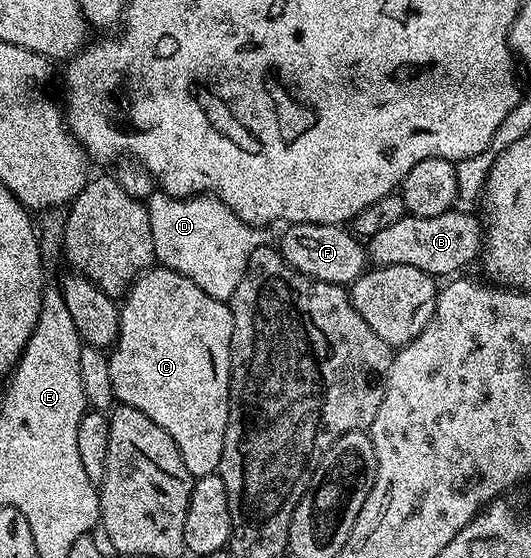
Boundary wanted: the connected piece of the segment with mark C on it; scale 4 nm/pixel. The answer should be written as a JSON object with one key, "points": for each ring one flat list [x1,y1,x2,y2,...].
{"points":[[153,266,142,272,133,281,133,285,129,287,128,292,123,297,123,303,120,305,119,311,121,321,119,322,117,343,113,345,108,353,114,401,117,404,135,406,135,410,143,410,143,414,147,414,147,418,151,418,156,424,163,426,167,430,167,434,171,434,175,446,179,446,179,454,183,454,183,466,187,466,187,470,194,478,214,475,221,467,223,438,229,421,229,347,231,346,231,334,233,333,233,315,228,303,211,298,211,294,203,294,203,290,199,290,199,286,195,286,195,282,191,282,191,278,183,278,183,274,179,274,175,270]]}

